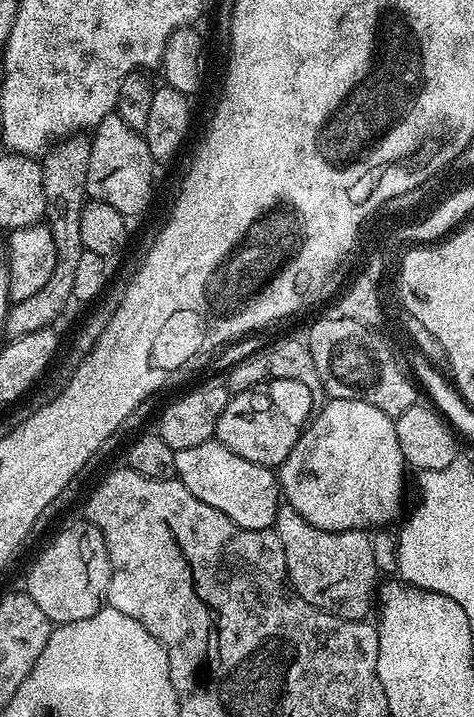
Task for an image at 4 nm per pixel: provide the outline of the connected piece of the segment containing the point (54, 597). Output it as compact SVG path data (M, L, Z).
M87 519L68 524L32 564L26 591L53 625L82 622L105 607L110 586L110 558L102 534Z

